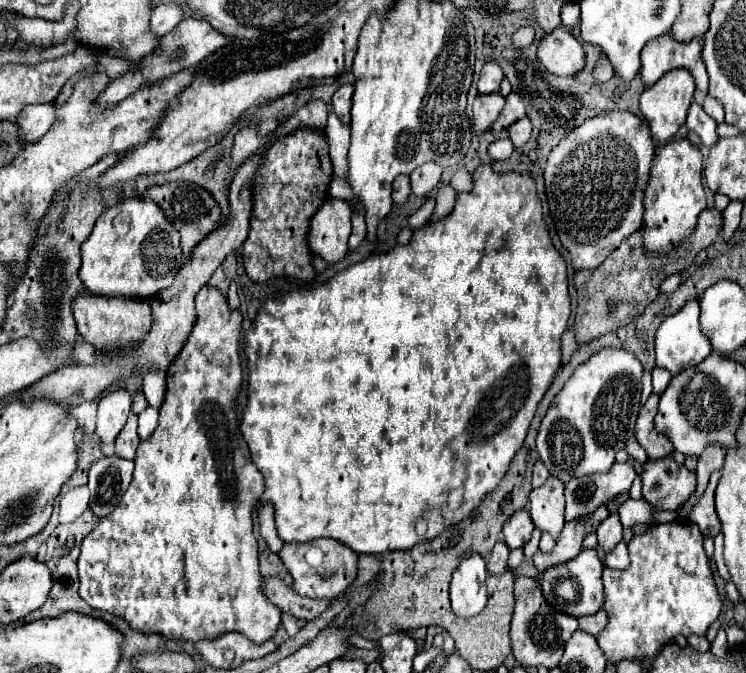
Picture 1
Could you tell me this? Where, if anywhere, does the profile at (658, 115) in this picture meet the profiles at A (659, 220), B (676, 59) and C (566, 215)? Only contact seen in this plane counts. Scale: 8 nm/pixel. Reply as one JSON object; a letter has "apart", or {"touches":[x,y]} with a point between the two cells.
{"A":{"touches":[665,142]},"B":{"touches":[676,69]},"C":{"touches":[649,131]}}

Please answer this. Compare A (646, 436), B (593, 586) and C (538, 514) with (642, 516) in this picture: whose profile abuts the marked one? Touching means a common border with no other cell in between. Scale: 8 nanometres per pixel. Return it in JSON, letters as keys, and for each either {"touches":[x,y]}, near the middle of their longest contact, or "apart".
{"A":"apart","B":"apart","C":"apart"}

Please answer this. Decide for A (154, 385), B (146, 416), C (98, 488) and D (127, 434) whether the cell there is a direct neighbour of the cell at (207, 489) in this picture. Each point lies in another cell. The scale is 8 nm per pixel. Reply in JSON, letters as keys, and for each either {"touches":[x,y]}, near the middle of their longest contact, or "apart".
{"A":{"touches":[165,390]},"B":{"touches":[156,426]},"C":{"touches":[123,494]},"D":{"touches":[136,449]}}

